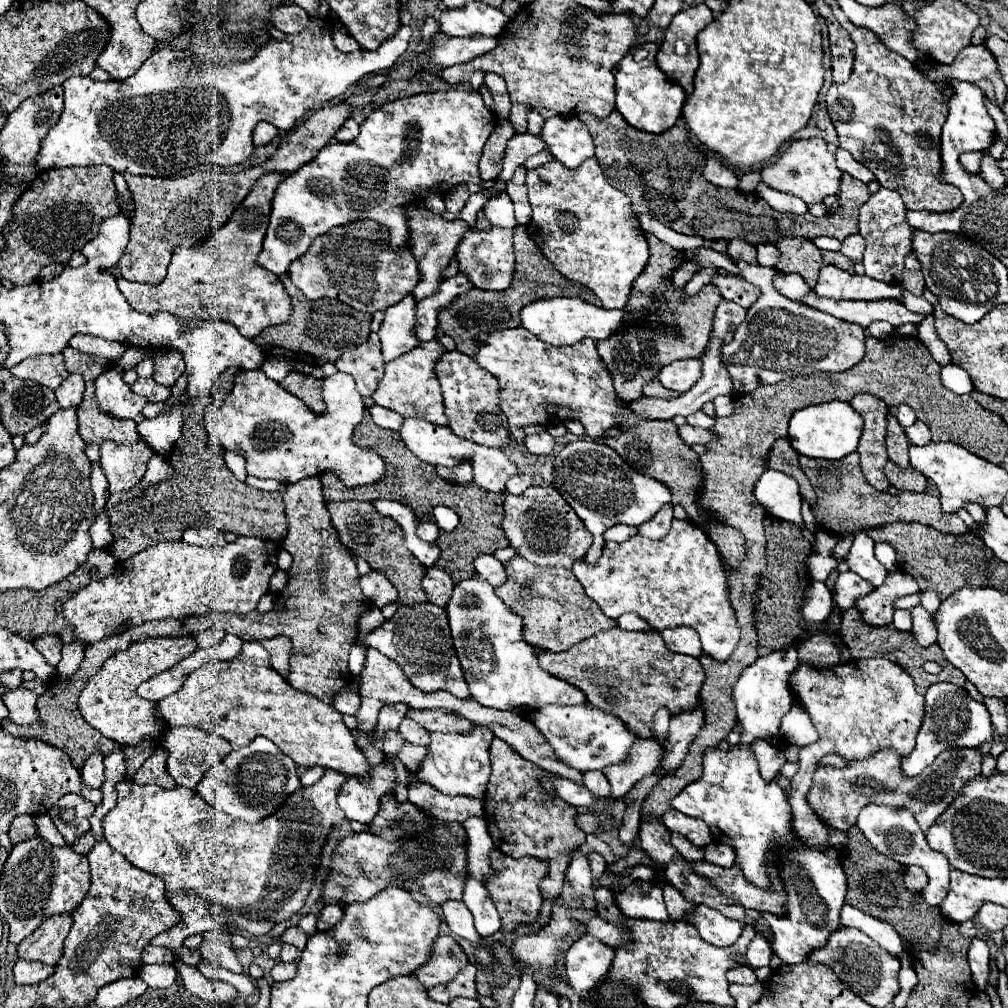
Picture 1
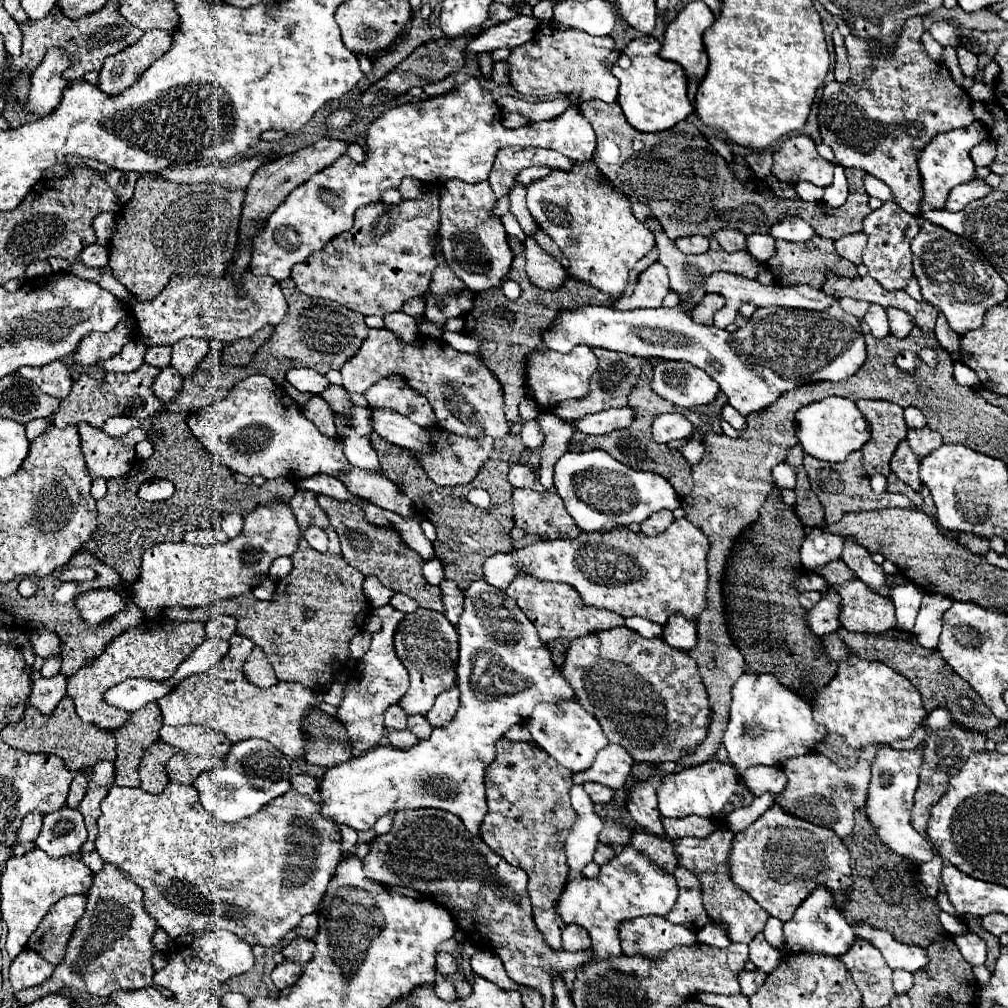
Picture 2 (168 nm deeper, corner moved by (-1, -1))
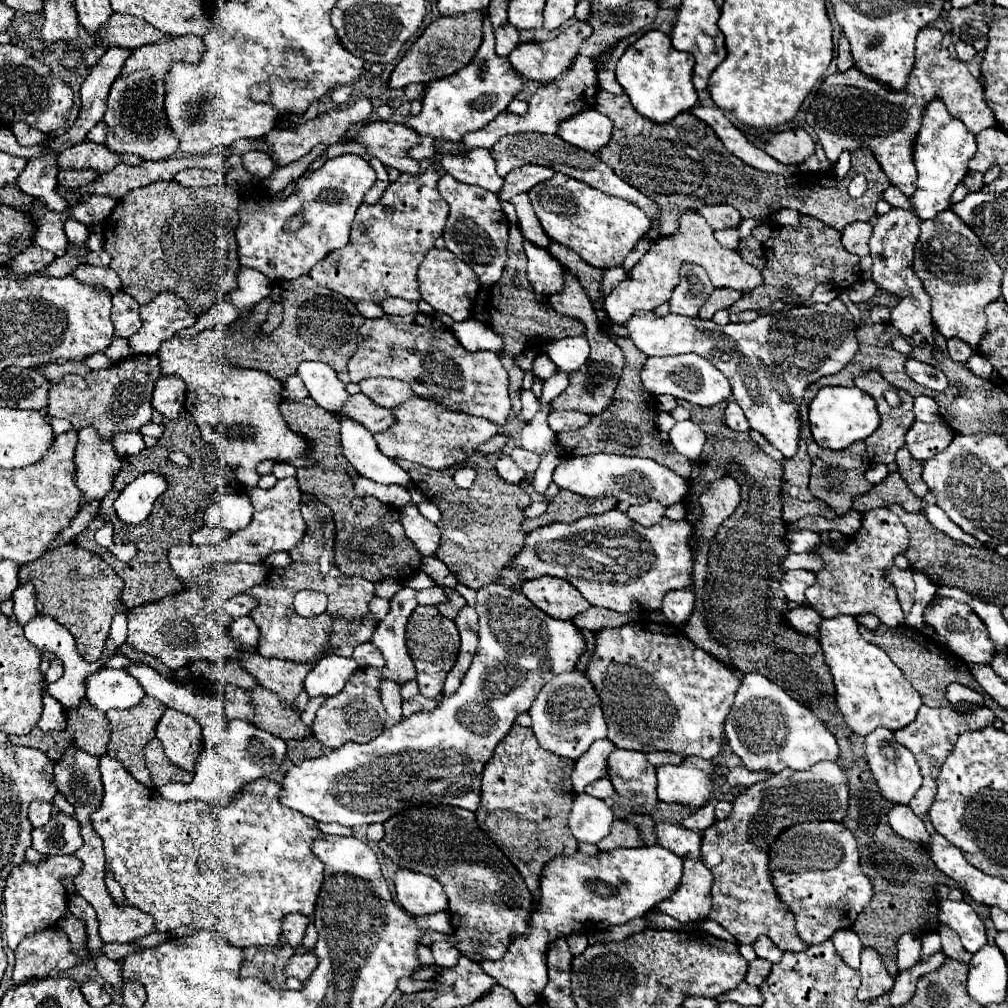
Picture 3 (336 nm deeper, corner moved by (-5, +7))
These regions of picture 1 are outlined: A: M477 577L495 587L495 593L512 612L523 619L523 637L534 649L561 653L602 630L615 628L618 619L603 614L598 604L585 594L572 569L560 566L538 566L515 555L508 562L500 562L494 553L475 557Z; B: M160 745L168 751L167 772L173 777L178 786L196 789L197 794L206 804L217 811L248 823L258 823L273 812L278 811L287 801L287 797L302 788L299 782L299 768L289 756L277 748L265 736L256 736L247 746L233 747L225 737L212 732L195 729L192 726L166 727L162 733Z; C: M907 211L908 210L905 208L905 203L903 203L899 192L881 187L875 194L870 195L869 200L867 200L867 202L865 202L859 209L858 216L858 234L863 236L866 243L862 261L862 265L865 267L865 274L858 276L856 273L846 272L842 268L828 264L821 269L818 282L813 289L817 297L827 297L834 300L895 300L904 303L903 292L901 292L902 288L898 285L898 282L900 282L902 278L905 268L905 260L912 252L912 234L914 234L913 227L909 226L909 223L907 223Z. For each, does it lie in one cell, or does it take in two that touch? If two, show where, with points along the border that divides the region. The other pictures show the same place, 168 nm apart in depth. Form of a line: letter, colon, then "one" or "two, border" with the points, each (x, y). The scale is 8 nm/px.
A: two, border (504, 563), (505, 580), (495, 588)
B: two, border (234, 747), (200, 777), (195, 786), (196, 788)
C: two, border (865, 275), (880, 281), (897, 284)

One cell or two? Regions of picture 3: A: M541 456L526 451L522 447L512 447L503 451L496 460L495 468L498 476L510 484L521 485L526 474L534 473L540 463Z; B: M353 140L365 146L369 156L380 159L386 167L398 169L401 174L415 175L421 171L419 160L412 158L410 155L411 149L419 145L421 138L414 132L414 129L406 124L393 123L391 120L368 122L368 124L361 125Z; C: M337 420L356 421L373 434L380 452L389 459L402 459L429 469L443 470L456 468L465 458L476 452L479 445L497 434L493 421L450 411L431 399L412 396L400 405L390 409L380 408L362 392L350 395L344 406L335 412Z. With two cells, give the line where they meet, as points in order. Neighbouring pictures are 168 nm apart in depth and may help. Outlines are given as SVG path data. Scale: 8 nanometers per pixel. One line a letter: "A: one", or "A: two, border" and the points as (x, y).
A: two, border (510, 451), (511, 458), (527, 473)
B: one
C: two, border (391, 409), (391, 425), (387, 429), (373, 434)

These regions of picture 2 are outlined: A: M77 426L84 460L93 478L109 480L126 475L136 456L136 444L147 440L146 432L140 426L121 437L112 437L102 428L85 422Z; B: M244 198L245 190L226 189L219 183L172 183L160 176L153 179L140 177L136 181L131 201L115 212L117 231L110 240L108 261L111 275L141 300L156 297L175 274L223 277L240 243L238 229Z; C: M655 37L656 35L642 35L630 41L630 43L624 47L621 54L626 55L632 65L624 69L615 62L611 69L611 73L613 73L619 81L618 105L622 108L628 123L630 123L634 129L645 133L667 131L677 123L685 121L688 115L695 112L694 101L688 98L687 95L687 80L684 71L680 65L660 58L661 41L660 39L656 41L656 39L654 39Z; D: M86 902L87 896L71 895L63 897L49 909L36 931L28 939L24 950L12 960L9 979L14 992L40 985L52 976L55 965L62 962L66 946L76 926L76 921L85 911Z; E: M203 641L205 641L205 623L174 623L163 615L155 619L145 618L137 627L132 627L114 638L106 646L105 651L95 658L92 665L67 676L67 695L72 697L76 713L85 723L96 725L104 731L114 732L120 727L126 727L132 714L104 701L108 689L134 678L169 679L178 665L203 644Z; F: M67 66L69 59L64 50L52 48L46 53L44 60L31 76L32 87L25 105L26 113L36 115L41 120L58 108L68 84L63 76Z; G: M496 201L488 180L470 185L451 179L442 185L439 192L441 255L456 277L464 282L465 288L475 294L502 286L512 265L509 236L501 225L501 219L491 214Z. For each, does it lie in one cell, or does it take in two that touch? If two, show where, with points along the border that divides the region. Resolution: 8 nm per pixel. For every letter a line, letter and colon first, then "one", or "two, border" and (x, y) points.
A: one
B: one
C: one
D: two, border (25, 948), (34, 950), (54, 965)
E: one
F: one
G: one

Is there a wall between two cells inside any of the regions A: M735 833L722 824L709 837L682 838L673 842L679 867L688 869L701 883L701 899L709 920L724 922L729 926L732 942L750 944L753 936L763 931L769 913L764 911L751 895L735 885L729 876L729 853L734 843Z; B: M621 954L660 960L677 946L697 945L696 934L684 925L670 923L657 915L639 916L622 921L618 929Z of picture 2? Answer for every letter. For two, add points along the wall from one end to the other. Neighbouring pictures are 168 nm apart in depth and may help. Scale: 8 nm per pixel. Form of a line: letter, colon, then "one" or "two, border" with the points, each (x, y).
A: one
B: one

